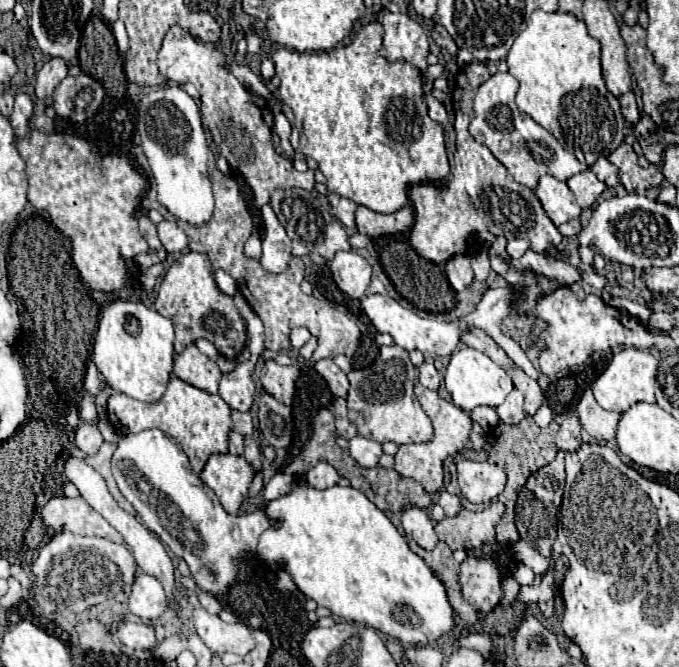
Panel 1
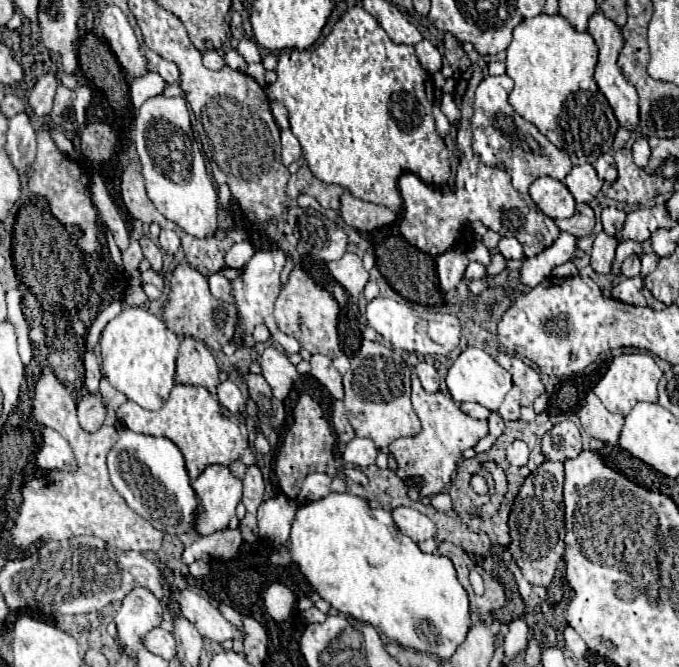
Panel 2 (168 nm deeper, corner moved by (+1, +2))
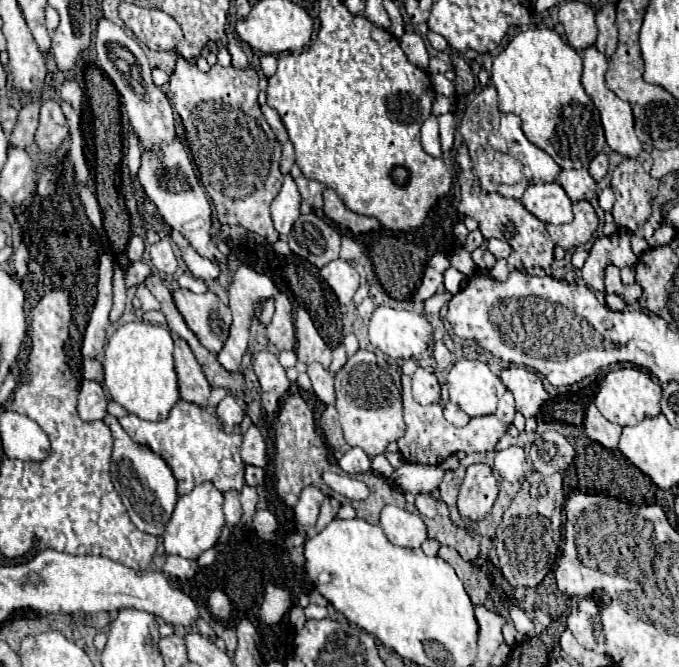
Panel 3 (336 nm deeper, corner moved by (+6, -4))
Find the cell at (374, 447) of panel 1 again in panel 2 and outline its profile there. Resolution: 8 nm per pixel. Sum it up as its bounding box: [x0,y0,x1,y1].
[343,437,379,467]

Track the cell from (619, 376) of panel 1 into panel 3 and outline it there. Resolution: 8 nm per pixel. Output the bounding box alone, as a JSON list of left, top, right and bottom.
[596,367,660,427]

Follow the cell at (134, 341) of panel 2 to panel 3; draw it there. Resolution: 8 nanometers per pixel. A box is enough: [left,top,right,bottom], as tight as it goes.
[104,321,180,421]

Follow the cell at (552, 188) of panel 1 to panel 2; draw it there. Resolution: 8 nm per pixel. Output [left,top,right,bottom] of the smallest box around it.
[529,177,575,219]

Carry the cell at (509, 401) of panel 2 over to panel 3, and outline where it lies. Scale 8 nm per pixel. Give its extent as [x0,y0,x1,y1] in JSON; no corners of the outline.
[496,391,514,427]

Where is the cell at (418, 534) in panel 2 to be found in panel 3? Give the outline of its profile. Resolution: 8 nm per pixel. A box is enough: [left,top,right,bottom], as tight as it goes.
[380,505,428,547]

